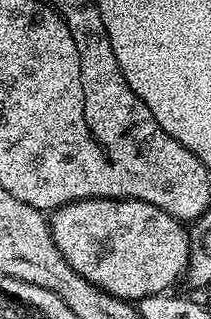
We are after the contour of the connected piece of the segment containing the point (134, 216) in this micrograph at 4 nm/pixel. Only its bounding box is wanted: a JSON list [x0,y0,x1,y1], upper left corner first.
[50,199,191,302]

